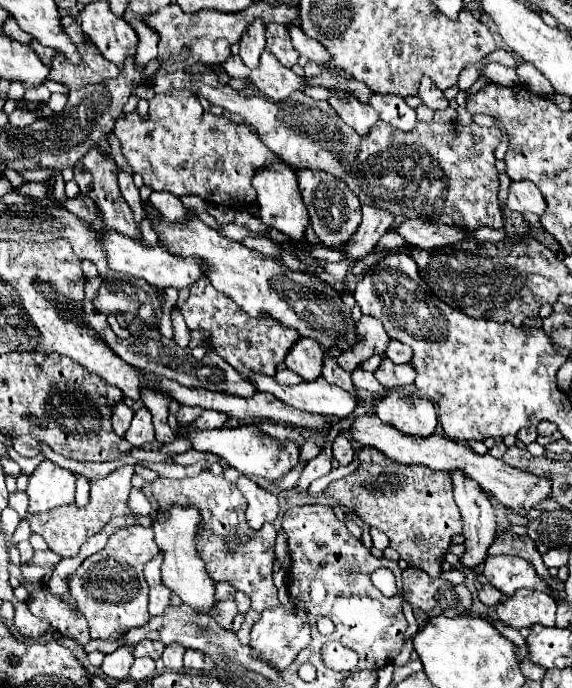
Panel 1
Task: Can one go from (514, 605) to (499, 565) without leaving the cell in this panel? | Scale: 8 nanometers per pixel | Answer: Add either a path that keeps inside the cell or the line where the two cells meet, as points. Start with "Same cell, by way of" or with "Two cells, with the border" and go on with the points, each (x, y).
Two cells, with the border (504, 597), (513, 596), (513, 594), (517, 593), (517, 590), (523, 588), (538, 590), (542, 593), (548, 594), (549, 596), (553, 597)

